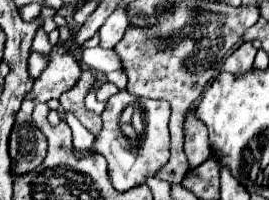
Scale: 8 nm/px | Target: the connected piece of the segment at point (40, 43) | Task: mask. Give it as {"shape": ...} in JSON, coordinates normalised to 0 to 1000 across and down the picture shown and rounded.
{"shape":[[[145,145],[138,175],[130,175],[130,255],[138,255],[145,275],[182,275],[182,265],[190,265],[190,215],[182,215],[175,165],[167,165],[160,145]]]}

